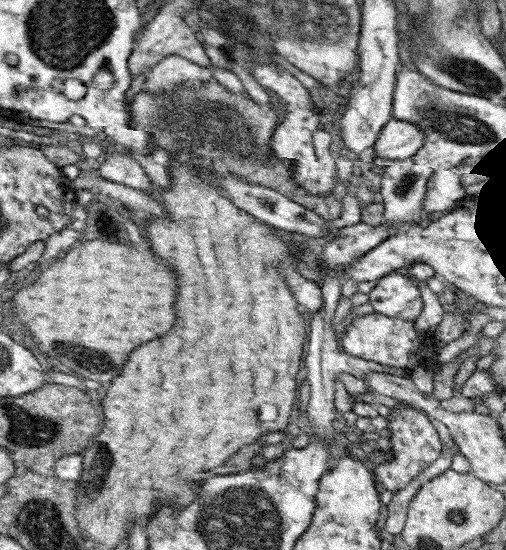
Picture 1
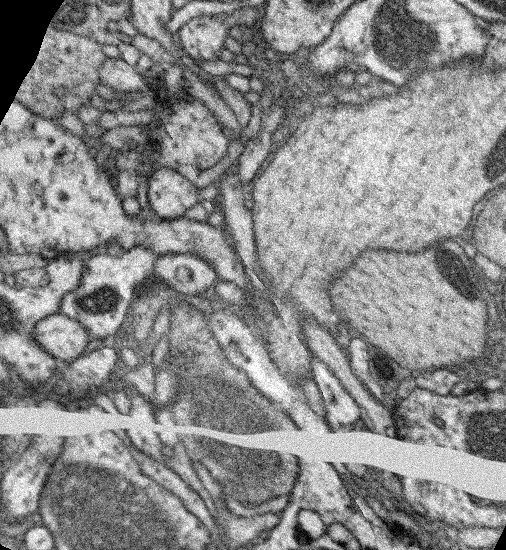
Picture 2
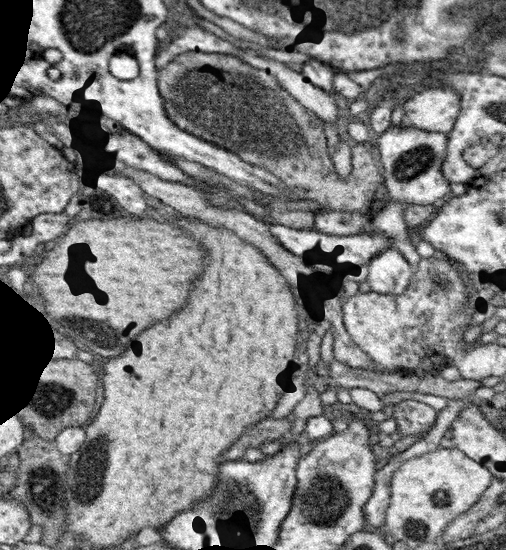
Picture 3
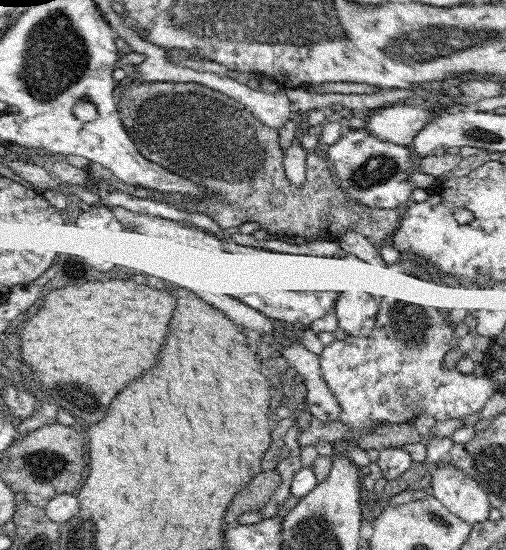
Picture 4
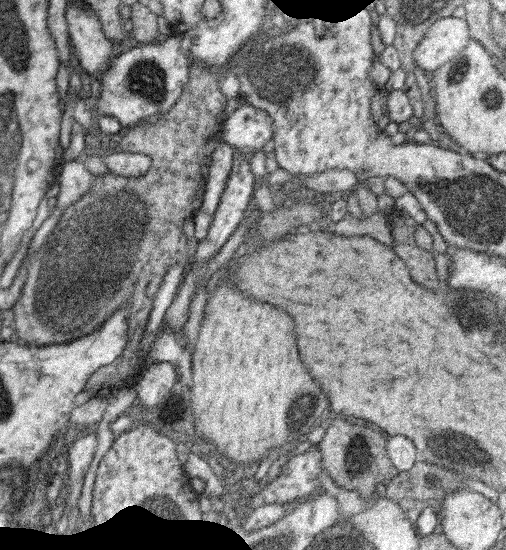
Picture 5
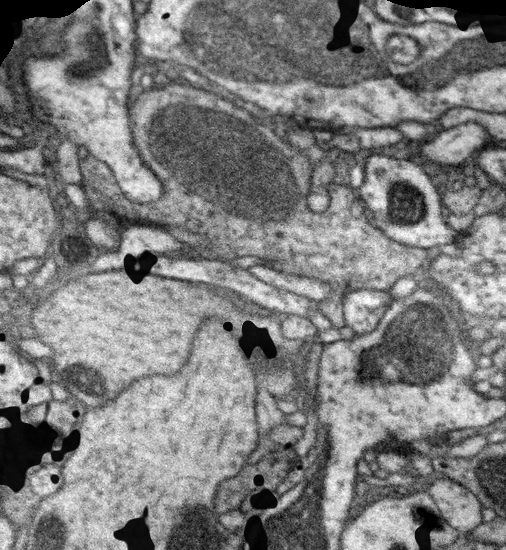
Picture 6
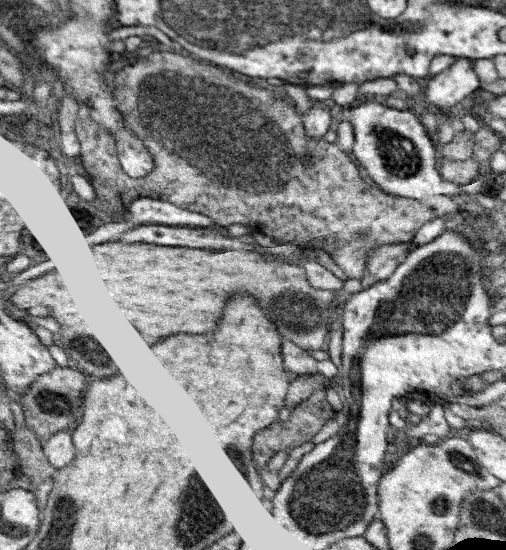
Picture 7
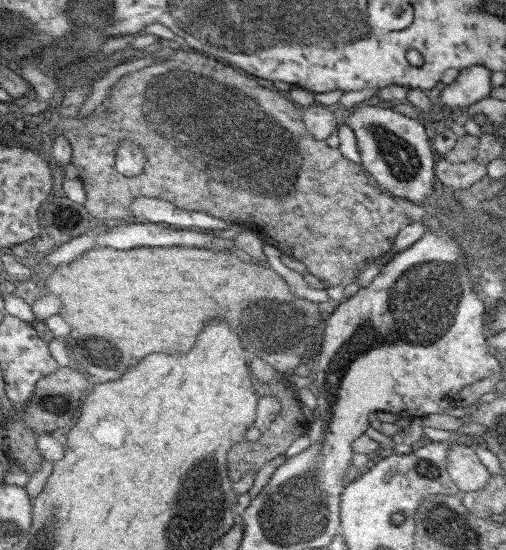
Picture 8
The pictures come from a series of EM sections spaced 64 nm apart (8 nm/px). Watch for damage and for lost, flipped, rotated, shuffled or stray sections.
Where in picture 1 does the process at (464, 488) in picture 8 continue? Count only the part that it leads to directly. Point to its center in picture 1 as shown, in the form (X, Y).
(479, 438)

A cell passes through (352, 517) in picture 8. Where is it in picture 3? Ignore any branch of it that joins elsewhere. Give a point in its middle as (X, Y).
(429, 492)

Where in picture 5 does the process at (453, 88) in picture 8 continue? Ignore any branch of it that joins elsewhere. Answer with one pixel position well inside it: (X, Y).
(94, 48)

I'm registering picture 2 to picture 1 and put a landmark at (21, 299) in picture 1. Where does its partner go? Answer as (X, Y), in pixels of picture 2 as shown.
(485, 353)

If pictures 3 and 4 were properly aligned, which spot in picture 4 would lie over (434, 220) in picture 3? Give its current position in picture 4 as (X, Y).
(397, 228)

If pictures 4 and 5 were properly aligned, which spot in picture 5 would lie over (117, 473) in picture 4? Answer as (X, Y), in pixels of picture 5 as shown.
(377, 392)

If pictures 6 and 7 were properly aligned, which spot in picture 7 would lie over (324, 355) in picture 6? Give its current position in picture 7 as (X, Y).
(348, 307)

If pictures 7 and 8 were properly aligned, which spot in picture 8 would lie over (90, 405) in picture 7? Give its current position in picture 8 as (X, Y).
(90, 408)

